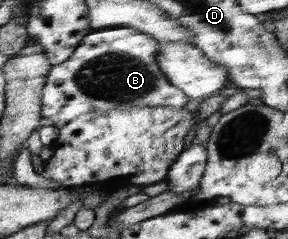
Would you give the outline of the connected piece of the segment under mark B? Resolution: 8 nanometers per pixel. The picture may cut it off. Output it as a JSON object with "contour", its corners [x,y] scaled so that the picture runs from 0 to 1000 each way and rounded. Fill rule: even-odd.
{"contour":[[[361,117],[319,121],[288,155],[271,201],[250,222],[243,247],[219,268],[177,276],[163,347],[146,389],[146,477],[156,510],[219,506],[226,519],[264,502],[306,473],[333,464],[375,469],[385,456],[451,456],[458,448],[594,448],[597,456],[639,456],[660,410],[597,356],[552,276],[556,176],[514,142],[486,138],[486,126],[458,117]]]}

